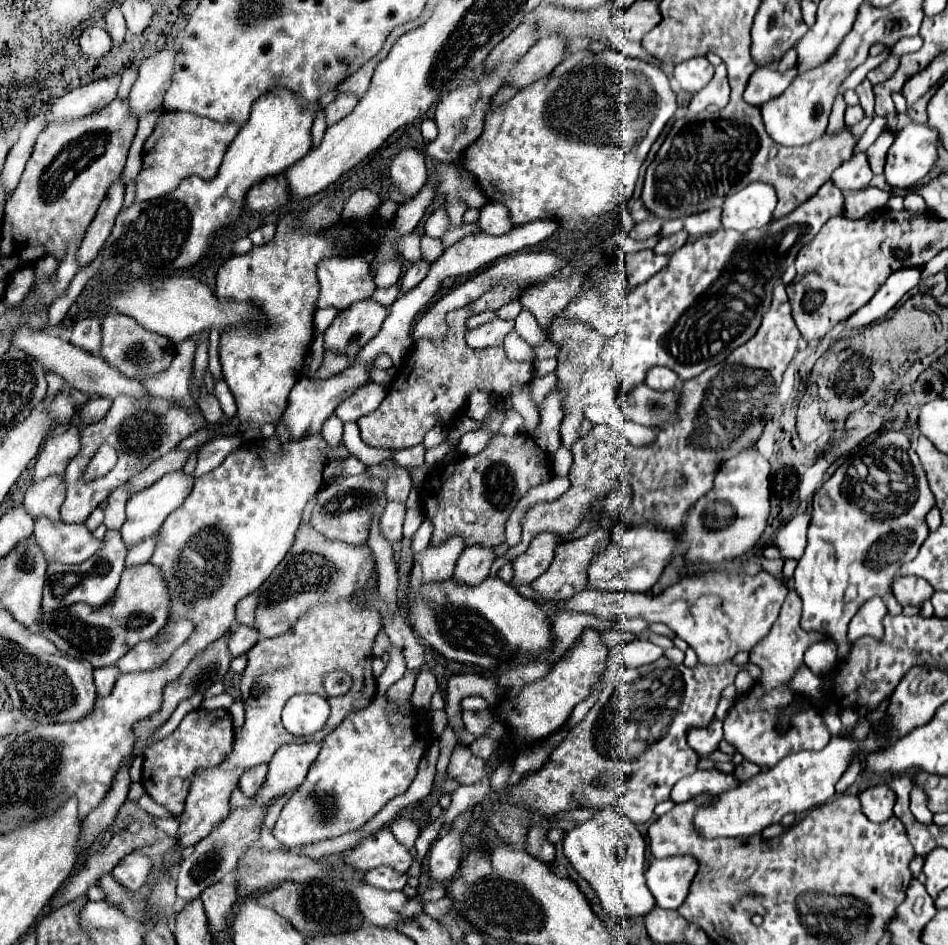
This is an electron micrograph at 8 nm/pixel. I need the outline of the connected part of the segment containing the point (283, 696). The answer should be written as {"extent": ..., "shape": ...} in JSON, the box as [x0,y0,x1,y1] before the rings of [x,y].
{"extent":[161,599,381,873],"shape":[[[353,599],[339,601],[337,605],[317,605],[317,609],[311,609],[289,633],[273,639],[259,639],[253,649],[247,653],[247,669],[241,677],[241,695],[245,703],[245,723],[235,731],[235,745],[231,755],[215,769],[205,769],[201,773],[195,773],[193,785],[187,795],[185,811],[179,815],[179,833],[177,843],[171,851],[165,853],[161,869],[165,873],[175,873],[179,867],[181,851],[189,845],[197,845],[201,839],[205,839],[215,825],[219,825],[231,811],[229,799],[233,789],[239,785],[239,777],[255,765],[267,765],[275,751],[285,743],[297,743],[301,739],[295,739],[295,735],[287,733],[281,723],[281,709],[287,703],[289,697],[297,693],[317,693],[327,695],[323,687],[323,677],[329,671],[345,671],[351,675],[353,685],[345,695],[329,697],[331,715],[327,725],[307,737],[305,741],[323,741],[351,711],[367,707],[377,691],[375,675],[371,673],[371,661],[373,661],[373,641],[375,635],[381,629],[381,615],[377,611],[357,609],[353,605]]]}

